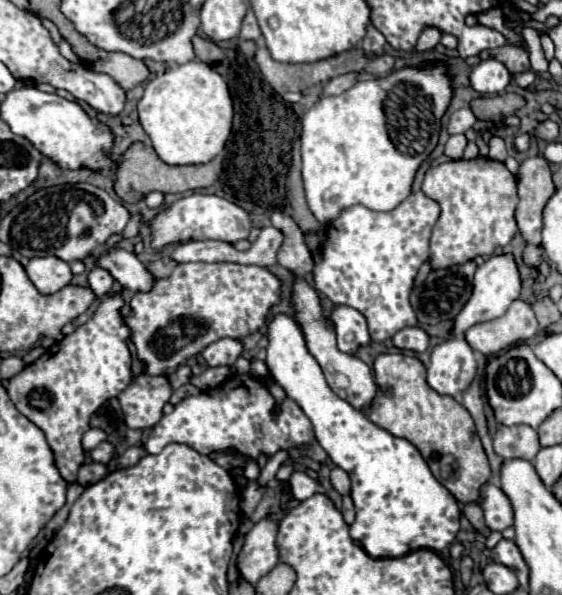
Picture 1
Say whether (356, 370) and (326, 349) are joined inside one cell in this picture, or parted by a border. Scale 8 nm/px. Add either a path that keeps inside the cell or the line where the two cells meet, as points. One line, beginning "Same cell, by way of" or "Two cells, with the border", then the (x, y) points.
Same cell, by way of (341, 362)

